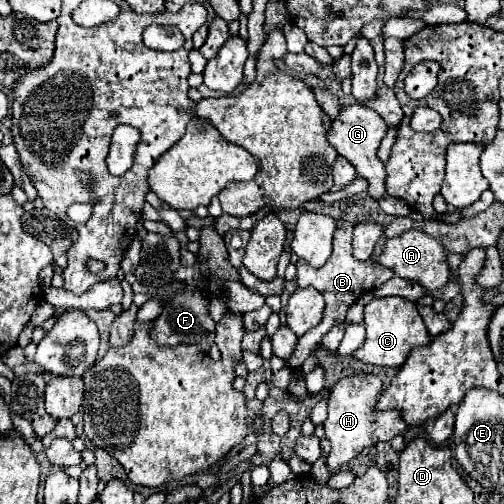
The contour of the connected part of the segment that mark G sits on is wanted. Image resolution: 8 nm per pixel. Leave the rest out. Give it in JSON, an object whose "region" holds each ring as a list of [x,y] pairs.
{"region":[[[350,105],[350,107],[342,107],[340,115],[332,123],[332,129],[328,131],[330,145],[354,165],[358,177],[368,181],[368,195],[376,201],[380,201],[386,195],[386,169],[384,163],[378,159],[378,147],[386,137],[386,129],[388,125],[384,123],[384,119],[376,117],[372,109],[364,105]]]}

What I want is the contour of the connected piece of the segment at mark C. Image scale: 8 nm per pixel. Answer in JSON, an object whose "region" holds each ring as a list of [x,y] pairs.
{"region":[[[402,297],[372,299],[364,309],[364,327],[366,327],[366,341],[360,349],[356,349],[352,353],[352,357],[362,363],[398,369],[404,365],[408,353],[414,347],[430,343],[430,335],[428,335],[426,325],[416,309],[416,303],[402,299]]]}

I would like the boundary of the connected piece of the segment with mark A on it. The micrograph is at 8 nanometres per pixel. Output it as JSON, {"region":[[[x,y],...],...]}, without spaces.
{"region":[[[414,229],[406,231],[400,237],[388,239],[386,247],[384,247],[384,253],[378,257],[378,263],[392,269],[402,279],[420,283],[428,291],[444,287],[450,279],[450,271],[448,271],[448,265],[446,265],[446,253],[444,253],[440,241],[436,241],[434,237],[430,237],[422,231],[414,231]]]}

